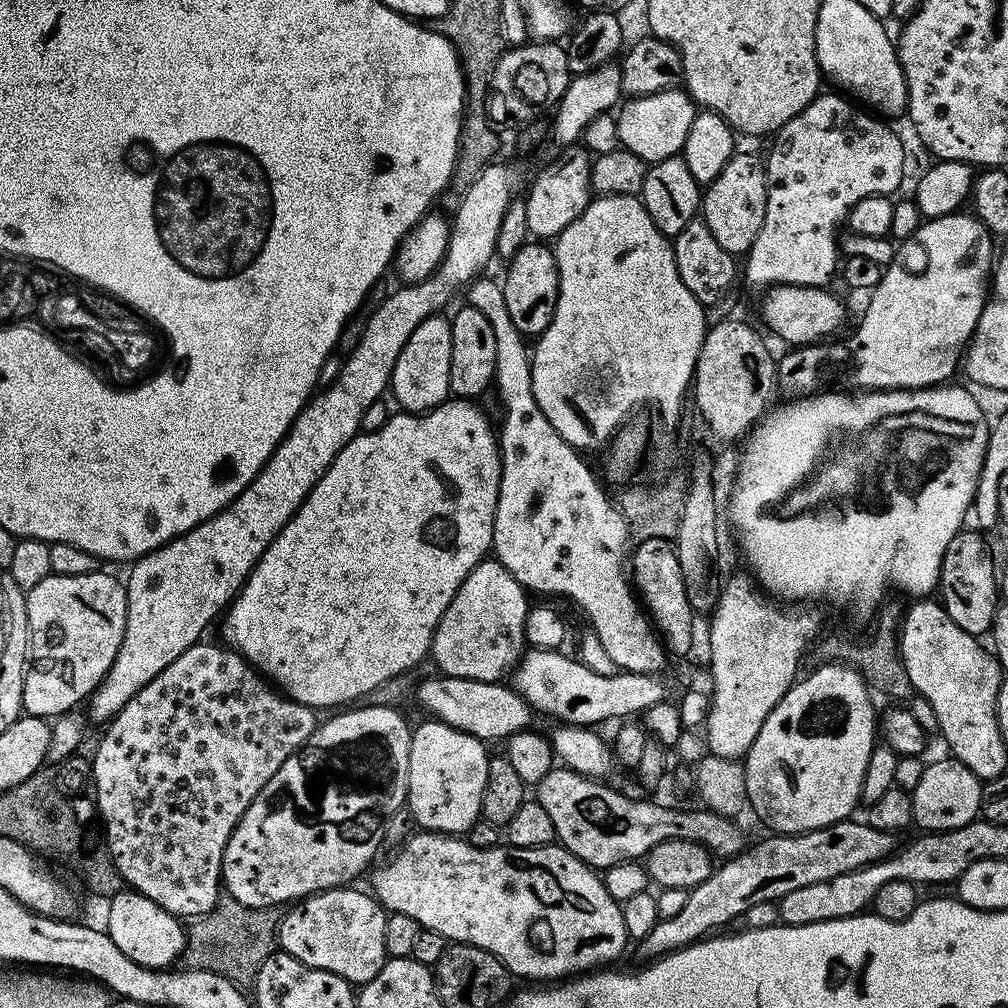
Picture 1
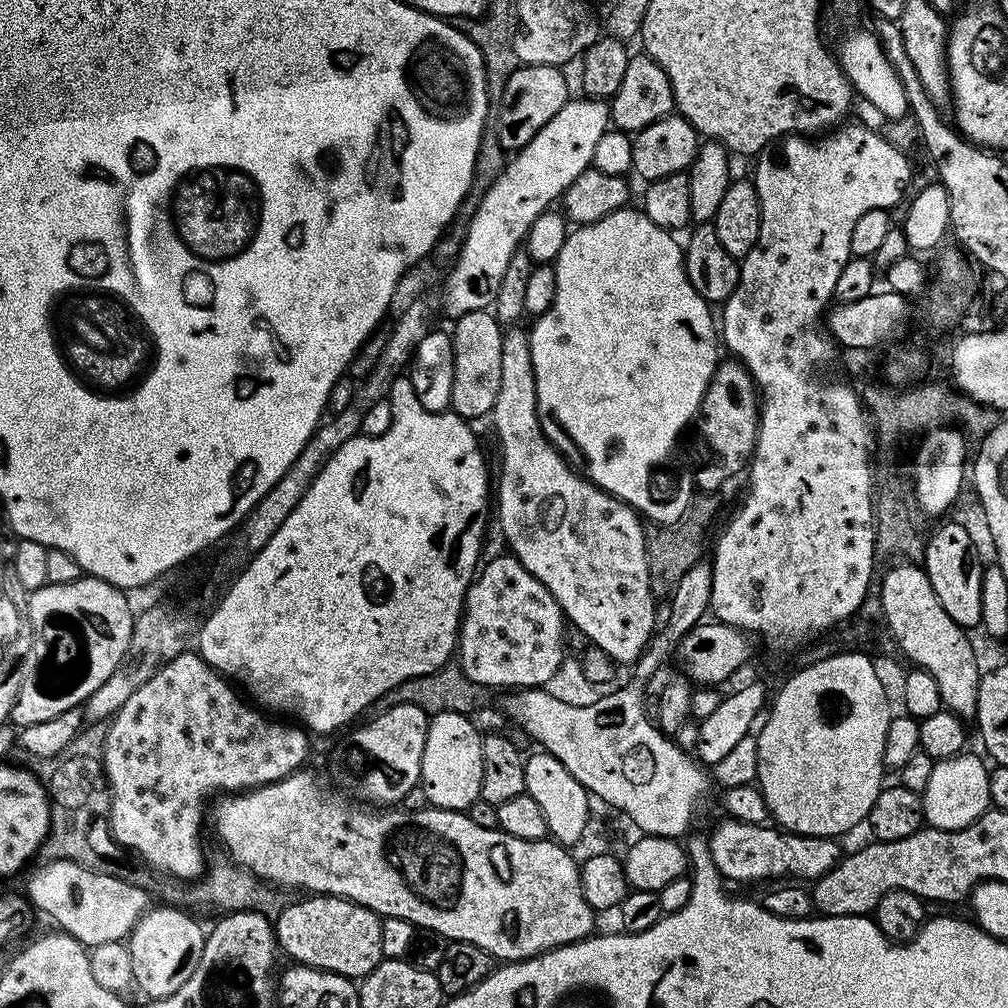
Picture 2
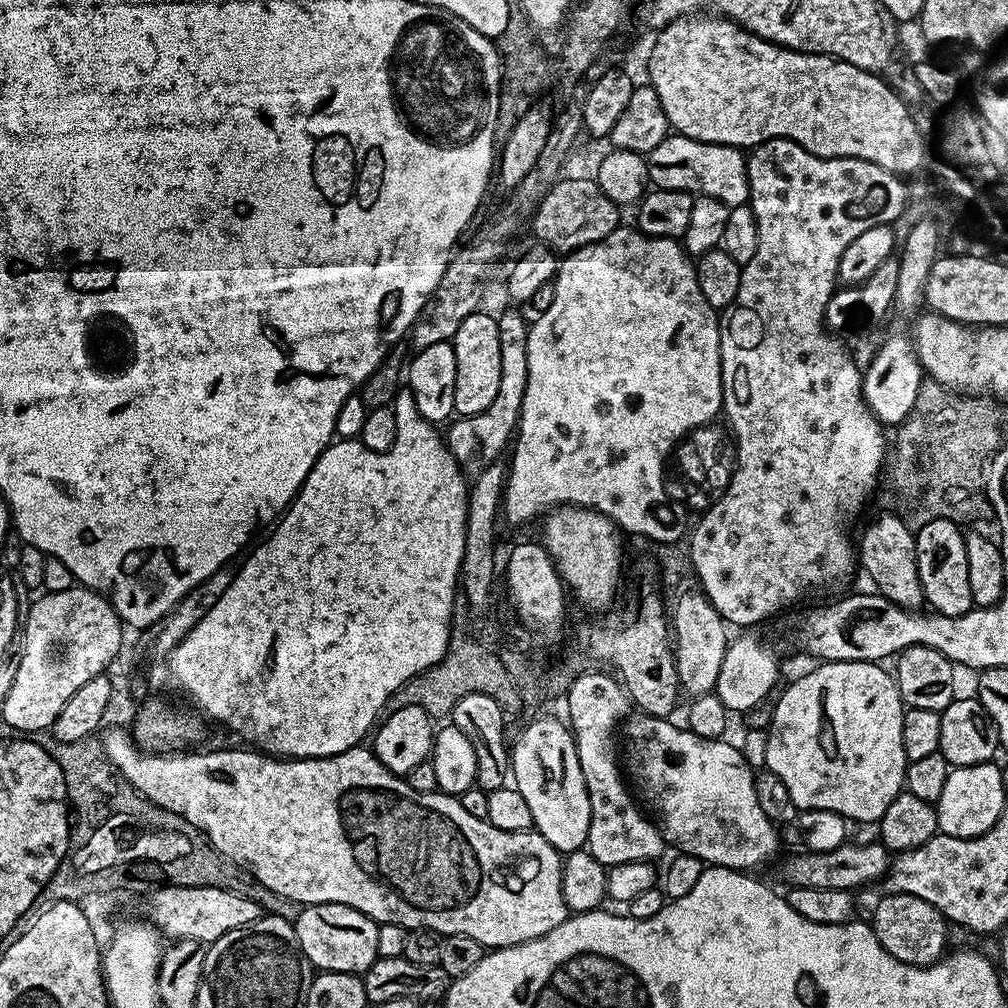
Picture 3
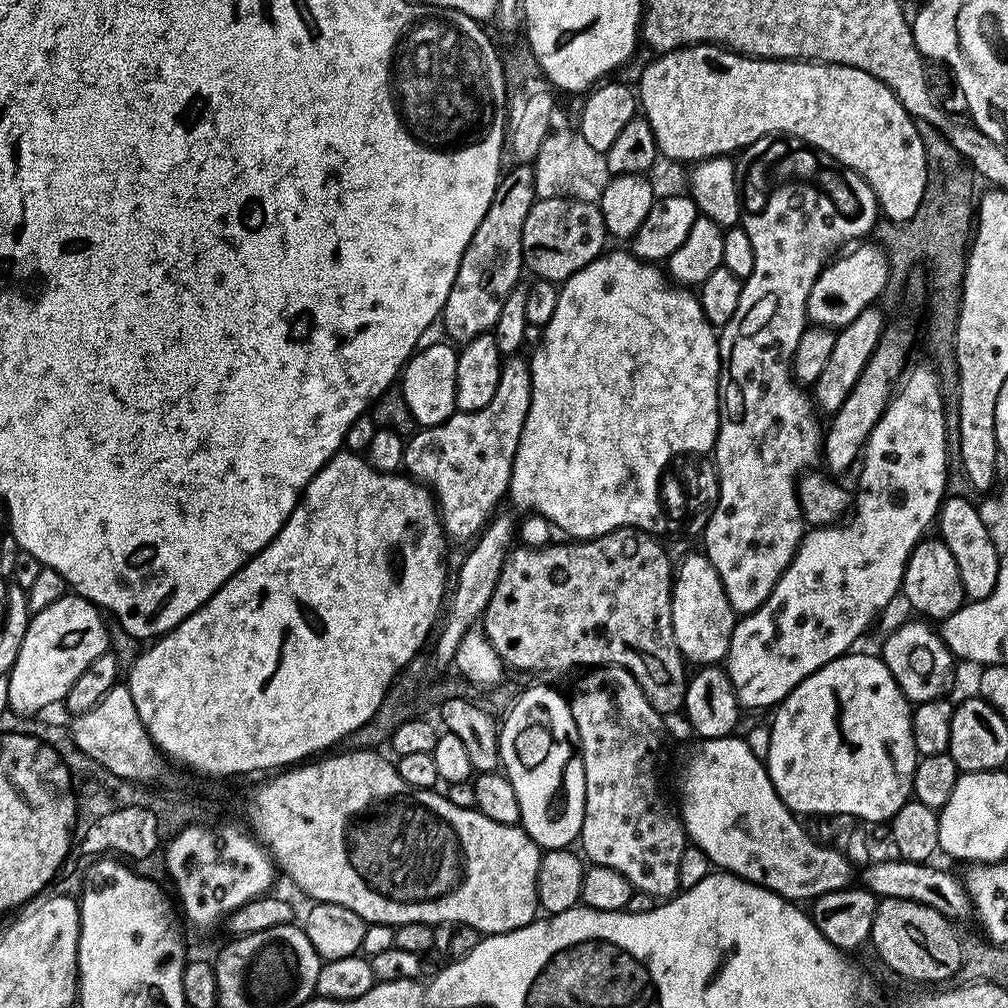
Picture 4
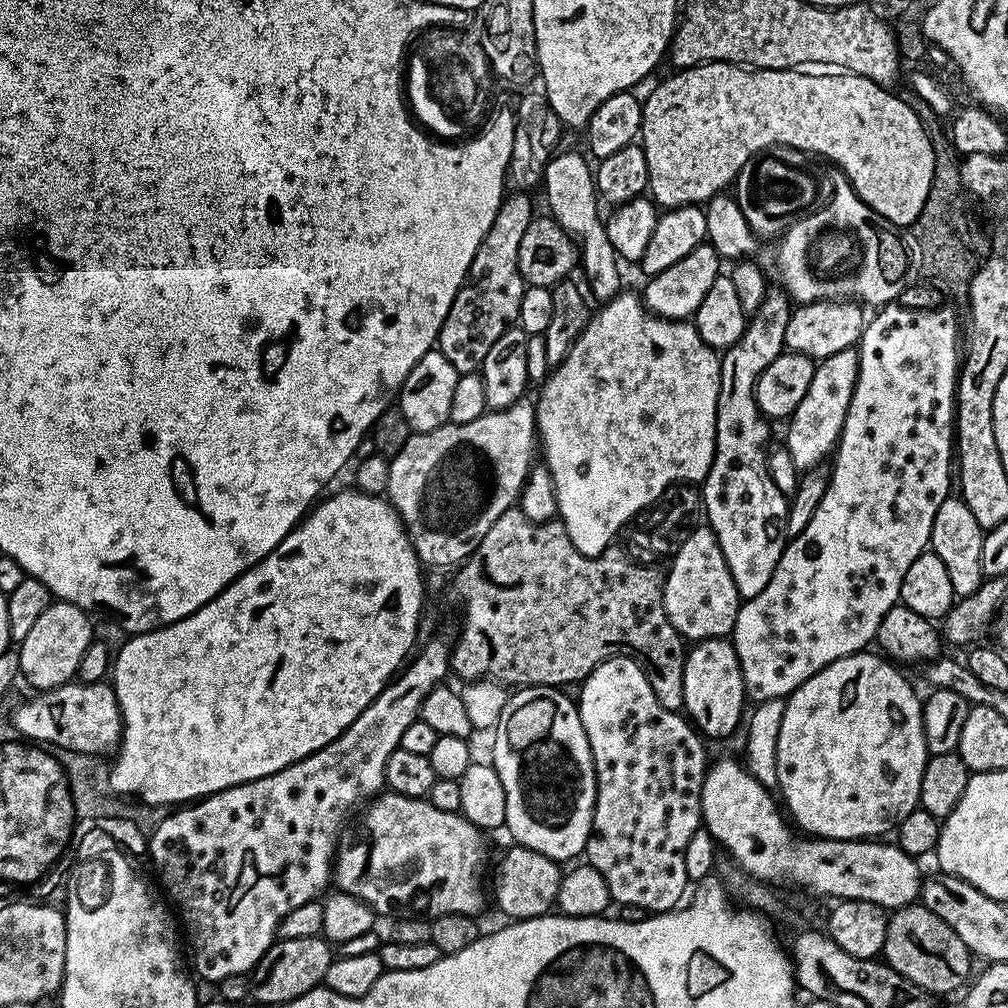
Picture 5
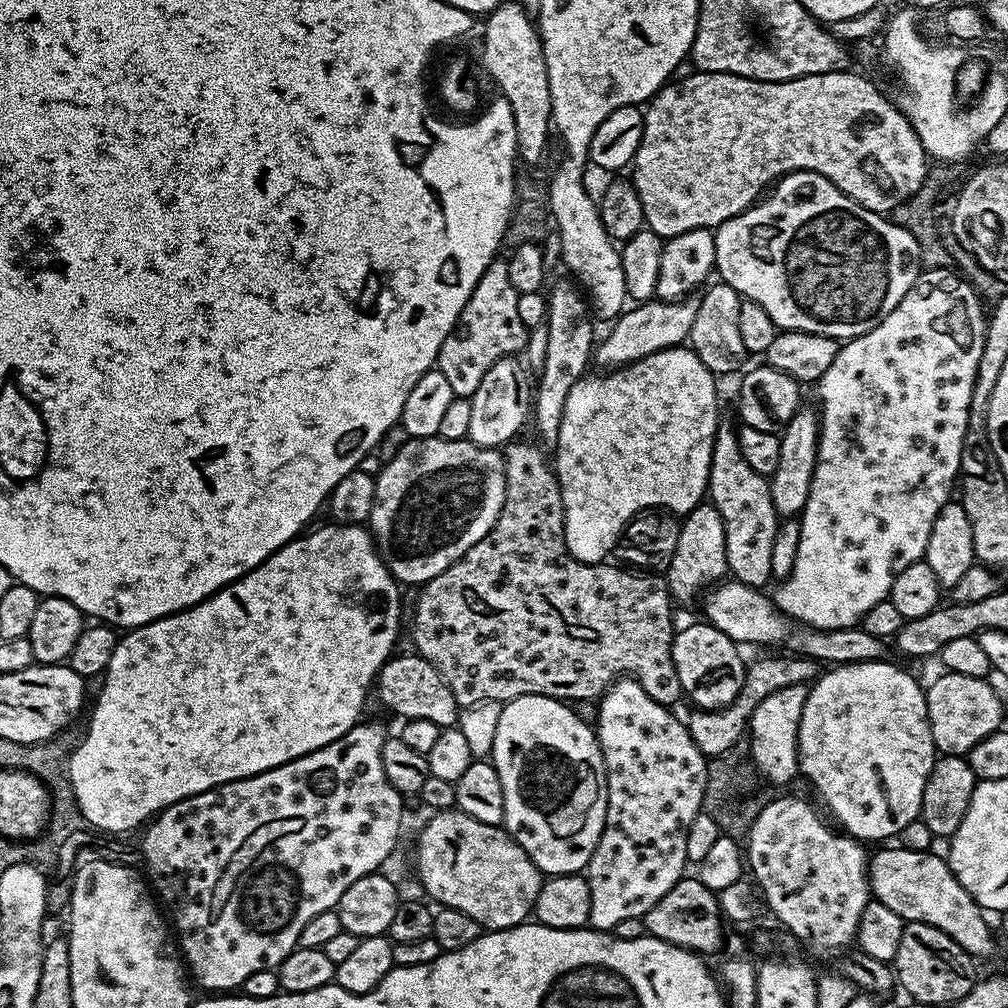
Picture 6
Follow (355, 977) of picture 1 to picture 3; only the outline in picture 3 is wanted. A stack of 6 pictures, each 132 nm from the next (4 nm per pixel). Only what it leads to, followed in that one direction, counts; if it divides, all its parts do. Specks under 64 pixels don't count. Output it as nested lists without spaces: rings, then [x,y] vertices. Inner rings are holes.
[[[309,904],[294,916],[300,949],[321,972],[354,972],[362,974],[378,959],[380,925],[366,914],[341,904]]]

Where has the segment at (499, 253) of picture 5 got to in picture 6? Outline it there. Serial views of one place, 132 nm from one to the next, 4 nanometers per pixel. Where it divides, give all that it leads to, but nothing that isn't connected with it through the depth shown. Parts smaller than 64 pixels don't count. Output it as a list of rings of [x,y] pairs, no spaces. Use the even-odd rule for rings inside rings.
[[[493,259],[486,266],[482,278],[478,278],[466,306],[462,306],[452,333],[442,342],[436,355],[435,367],[446,377],[446,382],[450,382],[453,397],[472,397],[474,390],[478,390],[478,382],[482,382],[486,370],[490,370],[494,362],[516,356],[523,350],[530,329],[522,326],[522,317],[518,314],[519,296],[514,286],[510,286],[507,259]]]

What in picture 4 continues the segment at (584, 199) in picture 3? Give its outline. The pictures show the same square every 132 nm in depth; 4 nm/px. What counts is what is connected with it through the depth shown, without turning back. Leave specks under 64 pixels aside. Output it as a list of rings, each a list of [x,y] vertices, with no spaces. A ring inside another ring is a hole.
[[[568,194],[537,199],[530,214],[526,214],[526,226],[522,226],[524,266],[533,277],[563,282],[599,258],[609,240],[599,203],[580,201]]]

